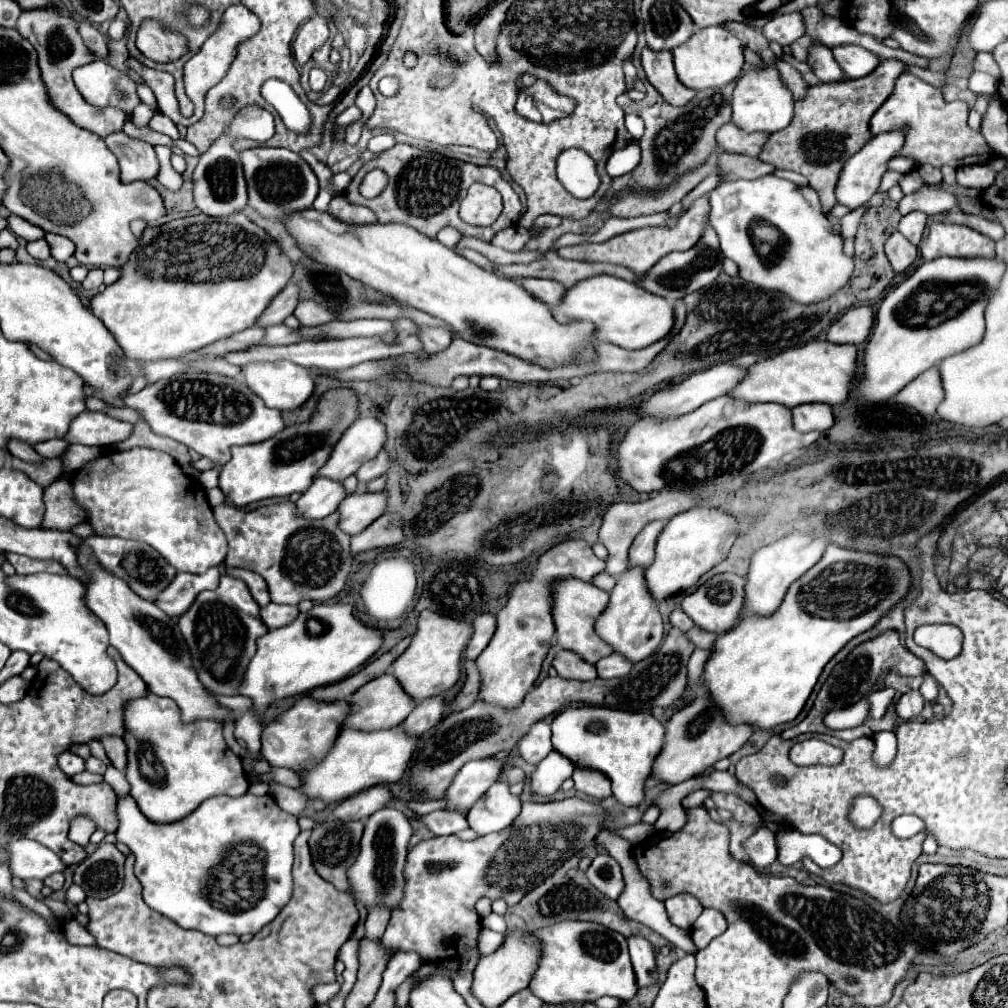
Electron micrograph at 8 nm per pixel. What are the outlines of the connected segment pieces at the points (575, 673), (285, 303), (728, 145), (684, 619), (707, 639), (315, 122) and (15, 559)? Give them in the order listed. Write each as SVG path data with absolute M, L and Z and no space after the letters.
M559 650L553 658L553 668L559 676L571 678L571 680L593 680L597 678L597 670L593 664L581 660L571 650Z
M289 282L283 292L279 292L271 302L269 302L269 308L265 308L265 314L261 316L261 320L257 320L255 324L261 326L261 328L269 328L273 324L279 324L283 322L289 314L293 314L295 306L297 306L297 300L299 300L299 292L297 292L297 284Z
M733 122L725 124L717 132L717 144L725 152L737 152L737 154L747 154L747 156L759 156L761 148L765 146L769 134L767 132L741 132Z
M681 608L673 610L671 616L669 616L669 620L671 620L671 624L673 624L675 628L679 628L681 632L687 632L687 630L693 626L693 620L691 620L691 618L681 610Z
M693 626L693 628L687 632L687 638L689 638L697 648L711 648L711 646L715 644L715 640L717 640L717 634L707 632L707 630L699 628L699 626Z
M305 98L305 104L309 106L309 112L311 112L311 128L315 128L321 134L321 122L325 122L331 108L321 108L321 106L313 104L313 102L309 102L307 98Z
M5 554L5 558L13 564L17 574L37 574L37 572L51 572L51 574L65 574L65 566L61 566L57 560L31 560L27 556L19 554Z

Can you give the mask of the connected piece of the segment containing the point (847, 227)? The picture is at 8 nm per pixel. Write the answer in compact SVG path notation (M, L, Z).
M865 208L851 210L847 216L841 218L841 238L843 238L843 240L855 236L855 232L857 232L857 224L859 224L859 220L861 220L861 212L865 212Z

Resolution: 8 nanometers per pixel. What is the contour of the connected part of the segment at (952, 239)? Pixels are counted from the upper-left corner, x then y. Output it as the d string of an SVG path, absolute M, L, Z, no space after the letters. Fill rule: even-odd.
M933 222L929 226L929 234L921 244L921 256L925 260L933 260L939 256L953 258L993 258L995 242L979 232L957 226L957 224L941 224Z

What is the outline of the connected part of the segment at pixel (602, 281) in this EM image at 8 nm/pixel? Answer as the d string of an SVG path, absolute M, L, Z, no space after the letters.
M601 274L571 286L563 296L563 302L553 308L553 314L561 322L569 322L569 320L593 322L597 326L595 336L599 342L605 340L621 348L635 350L635 348L647 348L671 332L675 324L673 308L675 308L673 300L655 296L633 282L609 274Z

